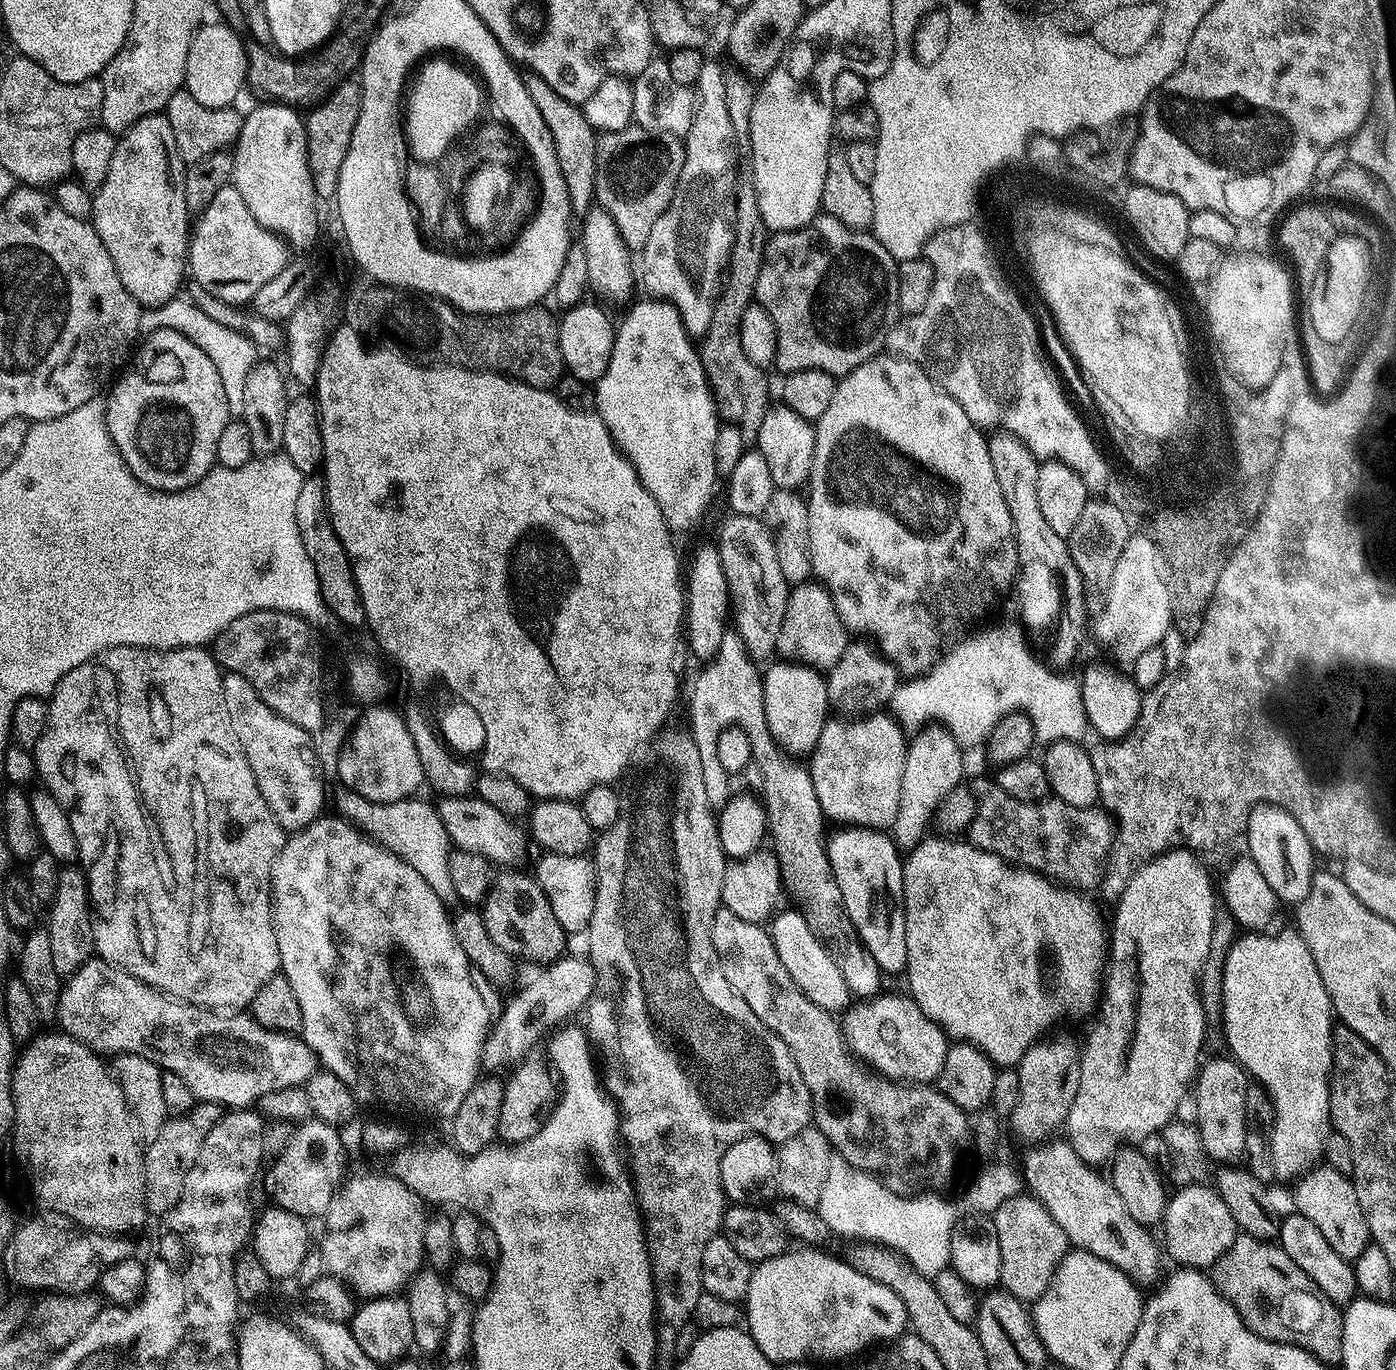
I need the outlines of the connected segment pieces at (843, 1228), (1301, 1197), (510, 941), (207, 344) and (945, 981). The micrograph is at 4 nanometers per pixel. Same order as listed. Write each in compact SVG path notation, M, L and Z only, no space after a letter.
M833 1155L832 1161L830 1162L830 1174L826 1174L826 1186L822 1189L821 1200L818 1205L818 1211L820 1216L822 1217L826 1228L829 1233L835 1234L836 1232L840 1236L844 1236L848 1232L848 1228L852 1232L857 1232L857 1237L865 1238L877 1243L882 1243L886 1246L901 1246L900 1244L905 1244L907 1249L906 1255L909 1260L912 1261L914 1267L923 1269L924 1259L928 1256L928 1248L940 1248L940 1250L947 1249L949 1242L952 1241L952 1229L955 1228L956 1222L958 1219L958 1213L952 1209L952 1204L948 1200L943 1200L945 1197L940 1194L921 1194L919 1196L900 1196L897 1192L892 1192L883 1184L881 1180L877 1180L875 1176L870 1175L868 1172L863 1172L862 1170L858 1170L854 1166L850 1166L850 1162L846 1162L842 1157L838 1155Z
M1317 1166L1301 1177L1295 1183L1296 1208L1301 1216L1310 1218L1314 1226L1318 1226L1326 1242L1342 1254L1342 1258L1349 1262L1355 1262L1366 1250L1370 1243L1368 1227L1366 1226L1366 1214L1362 1214L1362 1202L1358 1202L1358 1194L1352 1185L1352 1177L1346 1173L1329 1166Z
M504 870L493 879L492 887L482 905L484 925L506 950L517 961L529 960L535 966L547 966L565 955L564 940L566 934L562 926L558 926L558 918L554 918L554 910L550 910L550 902L546 902L546 894L542 886L531 875L523 876L520 870Z
M177 298L157 308L141 311L141 333L157 332L163 328L169 328L190 338L190 342L194 342L194 346L198 346L198 350L202 350L202 354L206 354L210 362L214 362L214 366L218 369L218 378L222 378L222 386L226 386L229 413L240 414L243 410L242 394L246 376L258 361L256 345L238 330L230 330L230 326L222 326L219 322L214 322L214 318L210 318L191 299Z
M925 838L921 840L917 848L911 849L907 853L904 860L904 917L906 918L906 977L908 976L908 988L912 1001L922 1010L922 1014L926 1014L926 1018L930 1018L930 1022L934 1022L944 1031L949 1041L969 1044L974 1046L982 1054L986 1054L993 1065L999 1066L1001 1069L1011 1069L1013 1066L1019 1065L1020 1059L1026 1054L1026 1050L1032 1047L1045 1035L1044 1031L1048 1028L1048 1012L1093 1012L1098 1008L1098 1001L1102 996L1102 981L1106 976L1106 961L1110 956L1110 936L1106 931L1106 920L1100 917L1100 912L1096 909L1096 904L1091 900L1091 895L1085 894L1083 891L1077 890L1072 886L1061 886L1059 883L1053 882L1049 877L1033 872L1031 868L1021 868L1013 866L1008 861L1003 860L1001 856L995 852L987 852L982 848L978 848L964 838L940 838L942 840L932 840L933 838Z

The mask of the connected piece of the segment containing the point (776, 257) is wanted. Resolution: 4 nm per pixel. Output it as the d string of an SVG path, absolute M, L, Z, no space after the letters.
M817 214L805 228L771 233L764 246L754 300L774 322L775 371L822 370L843 378L877 355L885 347L888 331L898 322L897 267L898 262L871 231L851 228L827 214Z

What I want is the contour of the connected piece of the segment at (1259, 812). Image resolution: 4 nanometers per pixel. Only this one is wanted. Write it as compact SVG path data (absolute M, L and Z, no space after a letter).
M1258 804L1248 811L1247 836L1247 855L1251 856L1258 870L1262 870L1262 878L1270 882L1270 890L1274 890L1276 897L1285 905L1299 906L1306 894L1310 894L1314 875L1314 849L1302 826L1298 826L1295 818L1277 804Z

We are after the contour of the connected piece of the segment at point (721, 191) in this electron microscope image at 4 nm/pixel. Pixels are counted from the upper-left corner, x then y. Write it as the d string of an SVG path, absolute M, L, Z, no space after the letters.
M712 62L702 66L702 74L698 74L694 85L696 109L690 122L688 135L683 137L684 161L682 174L676 183L674 198L670 206L654 222L650 229L650 238L646 238L646 246L638 253L638 280L649 297L667 300L676 308L677 314L684 324L689 337L703 336L706 326L710 326L710 314L714 310L714 302L719 296L722 281L726 275L730 250L734 242L736 229L736 144L738 138L734 134L734 126L730 122L730 113L726 107L725 69Z

